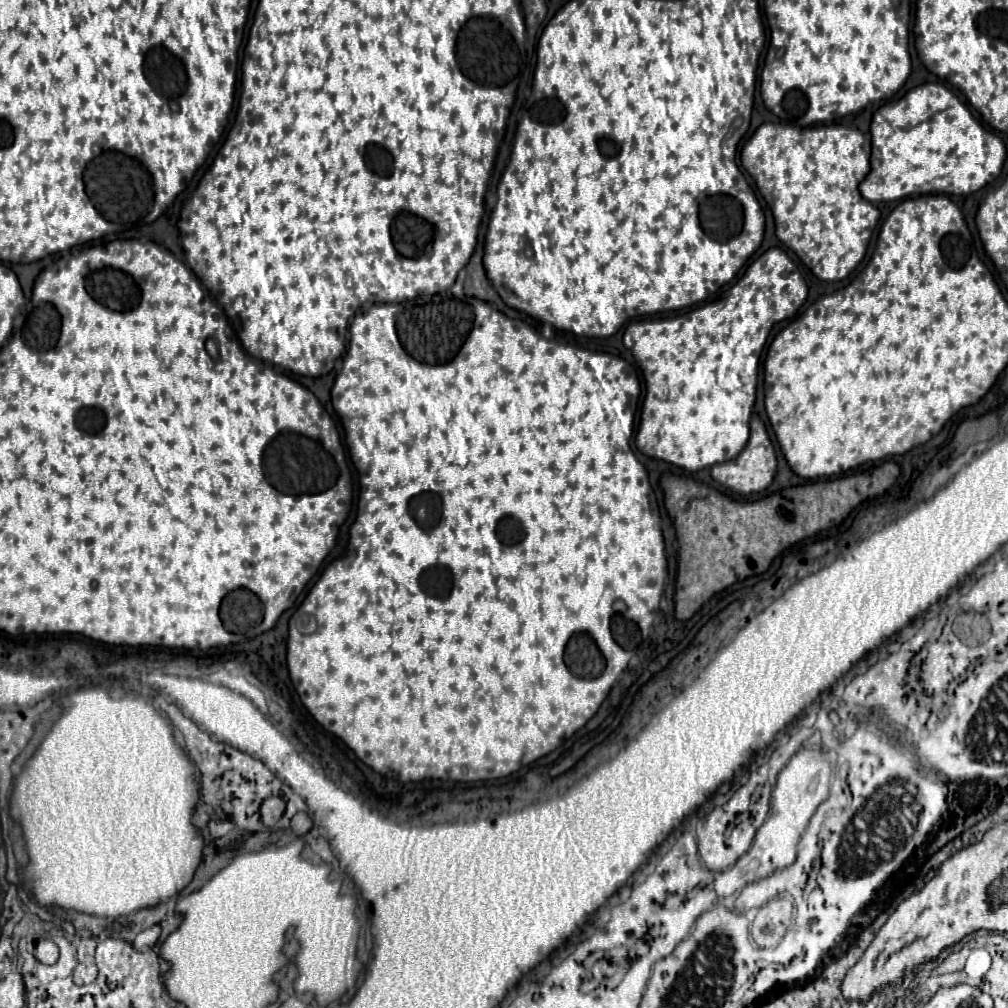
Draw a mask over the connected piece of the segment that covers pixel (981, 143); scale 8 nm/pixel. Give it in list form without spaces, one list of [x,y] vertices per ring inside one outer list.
[[[940,83],[918,85],[904,97],[884,103],[872,117],[870,135],[870,173],[860,183],[860,193],[872,203],[924,193],[974,193],[1000,175],[1006,157],[1000,137],[986,131],[970,109]]]

